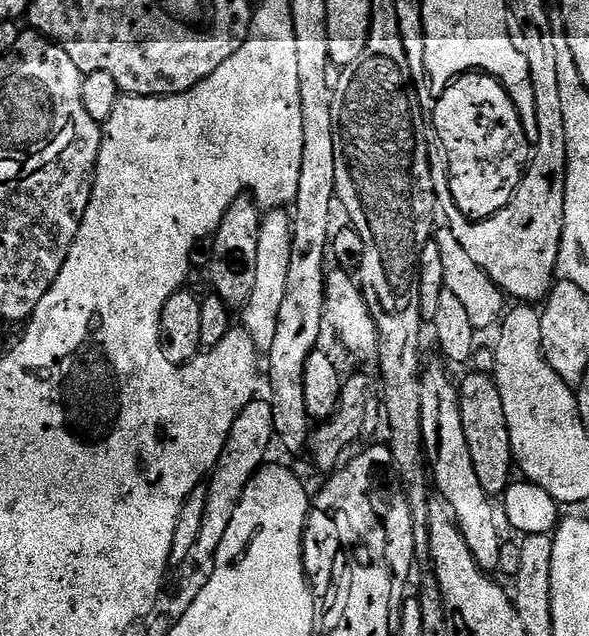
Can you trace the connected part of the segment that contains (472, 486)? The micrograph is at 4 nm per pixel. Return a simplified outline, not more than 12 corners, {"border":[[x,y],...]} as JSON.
{"border":[[423,373],[422,434],[435,491],[474,562],[495,573],[500,528],[462,431],[457,385]]}

